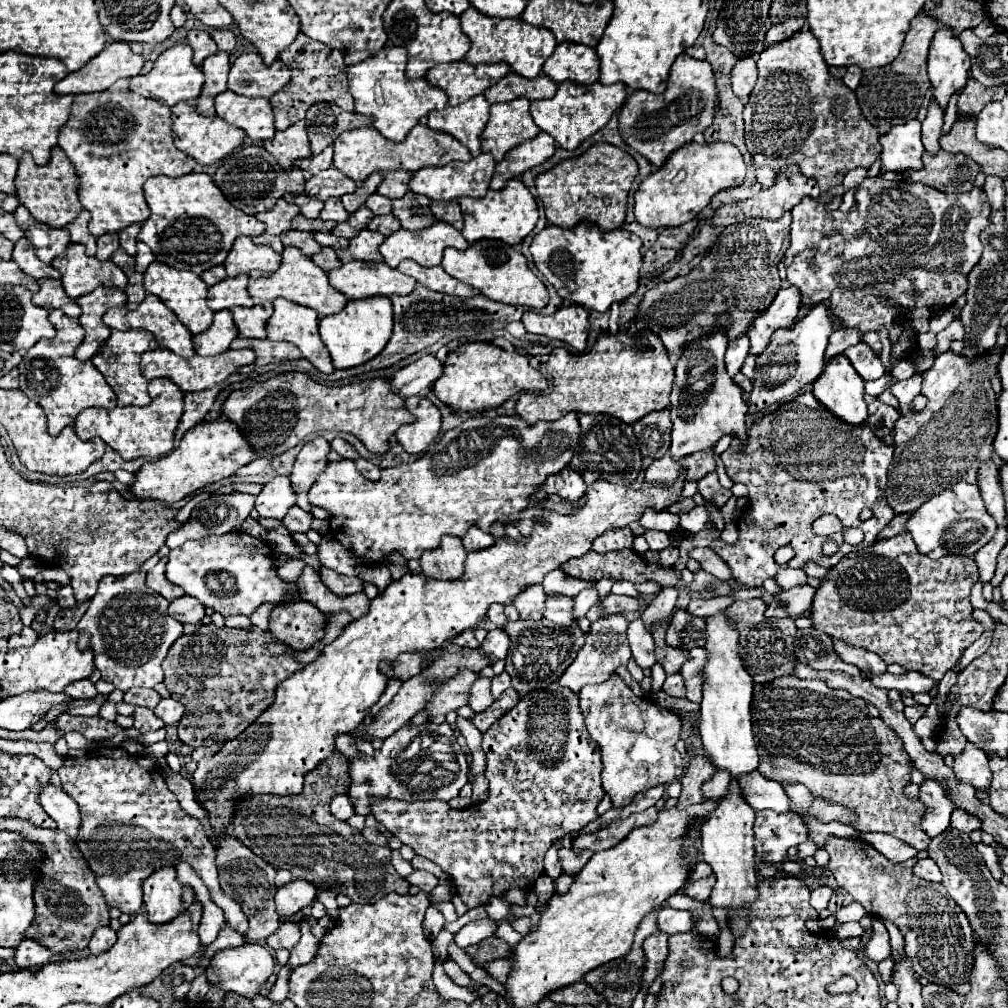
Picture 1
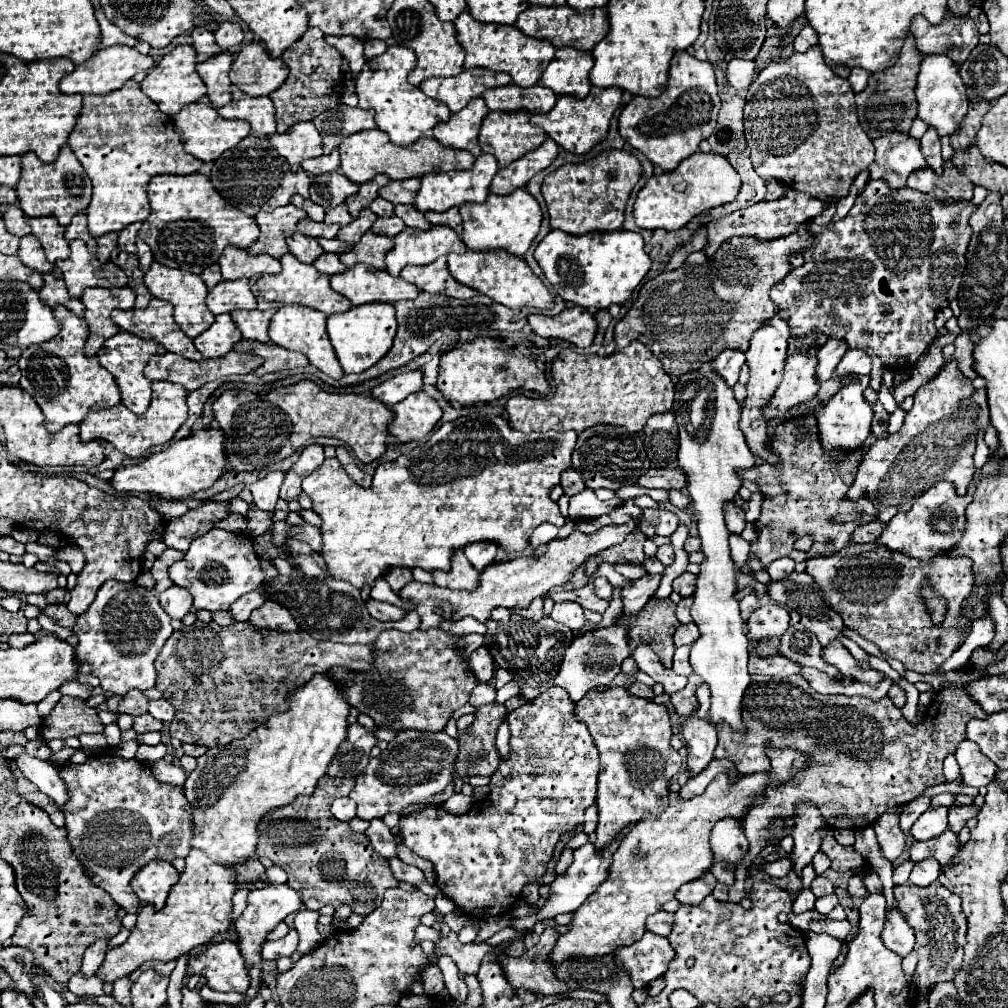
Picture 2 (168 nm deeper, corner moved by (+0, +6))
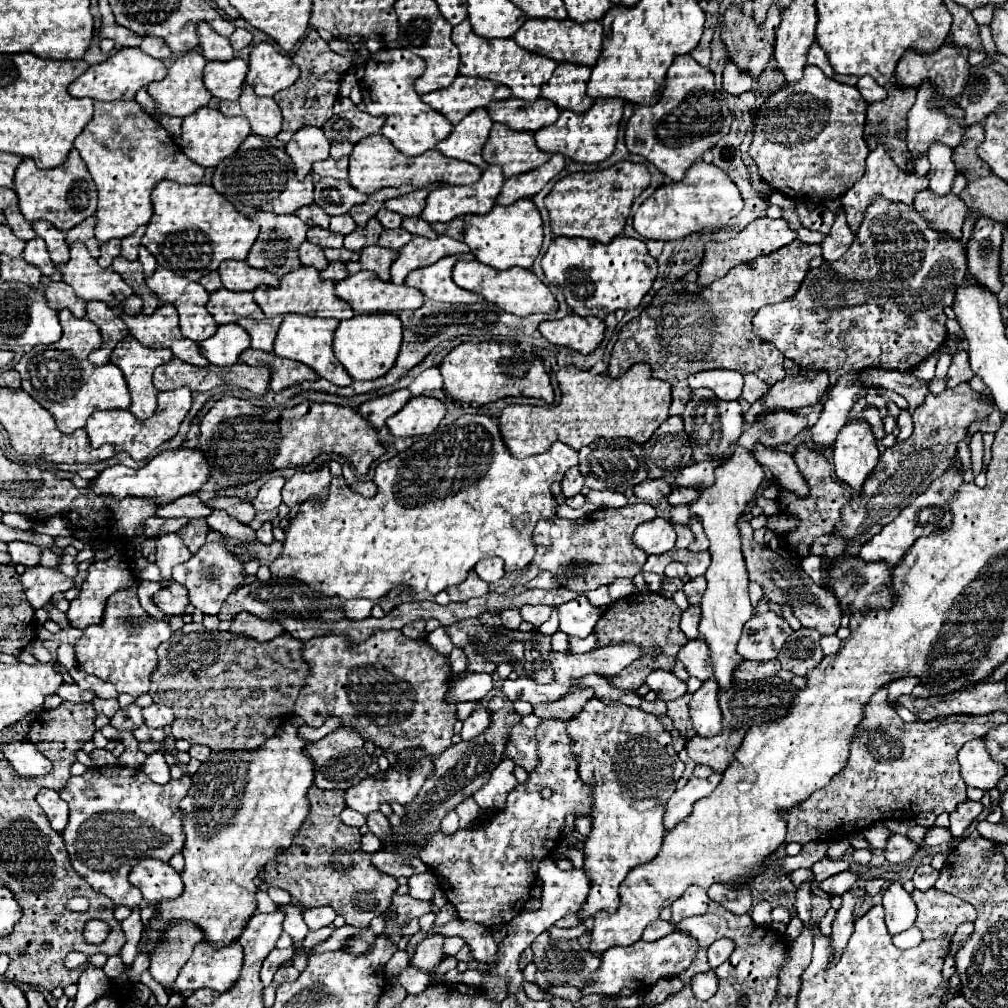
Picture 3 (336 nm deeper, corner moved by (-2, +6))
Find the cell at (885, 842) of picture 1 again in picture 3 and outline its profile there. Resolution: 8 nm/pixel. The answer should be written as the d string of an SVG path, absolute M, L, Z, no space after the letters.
M877 821L877 823L869 825L869 827L863 831L863 835L865 835L865 839L871 843L871 847L883 849L883 847L887 847L887 841L889 841L891 831L885 827L883 821Z

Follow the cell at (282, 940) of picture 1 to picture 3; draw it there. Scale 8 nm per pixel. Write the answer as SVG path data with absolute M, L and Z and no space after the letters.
M293 947L273 949L273 951L267 955L267 959L265 959L265 963L263 963L263 969L261 969L261 981L263 981L265 987L271 985L277 967L283 965L283 963L287 963L291 957L293 957Z

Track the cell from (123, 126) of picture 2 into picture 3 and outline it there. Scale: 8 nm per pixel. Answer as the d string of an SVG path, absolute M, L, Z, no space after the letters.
M135 99L133 101L95 101L95 113L93 119L85 125L85 129L75 139L75 149L81 153L93 181L99 193L99 207L95 211L97 225L95 225L95 237L99 243L105 243L109 239L123 239L131 235L139 225L147 225L153 215L151 205L151 191L157 181L171 179L179 183L201 183L205 169L187 155L183 155L181 147L175 143L175 139L169 135L169 131L153 119Z

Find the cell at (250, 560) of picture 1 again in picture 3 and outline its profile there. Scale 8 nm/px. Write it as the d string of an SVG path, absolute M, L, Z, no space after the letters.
M225 539L205 543L187 563L173 567L173 581L181 583L189 589L189 601L195 609L203 611L205 615L219 615L221 605L225 603L227 595L241 587L245 573L243 573L243 561L229 549Z

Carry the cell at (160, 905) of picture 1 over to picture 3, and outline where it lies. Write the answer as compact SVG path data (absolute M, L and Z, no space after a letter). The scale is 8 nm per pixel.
M157 859L139 861L129 873L129 881L141 889L149 905L155 905L163 899L175 899L183 891L181 875L169 863Z

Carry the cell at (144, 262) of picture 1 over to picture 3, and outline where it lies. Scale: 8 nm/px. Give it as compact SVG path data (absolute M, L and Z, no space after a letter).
M139 247L139 261L141 261L141 265L143 265L143 271L145 271L145 275L153 275L153 271L157 269L157 261L155 261L155 257L149 253L149 249L147 247Z

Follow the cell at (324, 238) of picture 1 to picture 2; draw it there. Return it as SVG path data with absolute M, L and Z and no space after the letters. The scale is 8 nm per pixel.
M317 239L317 241L323 247L323 251L327 251L327 253L345 253L351 249L347 243L343 243L339 239Z

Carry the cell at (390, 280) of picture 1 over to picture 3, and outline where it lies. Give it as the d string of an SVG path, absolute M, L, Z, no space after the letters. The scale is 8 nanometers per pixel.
M359 271L343 281L335 283L335 293L351 305L355 313L399 313L403 309L419 309L425 301L419 289L407 285L395 285L391 281L381 281L373 271Z

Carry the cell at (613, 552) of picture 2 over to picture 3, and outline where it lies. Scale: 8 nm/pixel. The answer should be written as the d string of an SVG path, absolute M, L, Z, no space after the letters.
M629 503L617 509L599 509L587 513L575 521L569 519L549 519L547 523L537 523L535 535L535 559L529 569L517 577L515 585L525 585L539 571L551 571L561 585L571 591L585 593L597 589L599 585L611 583L615 577L633 579L641 573L647 555L633 542L633 531L639 523L655 517L655 507L649 503Z

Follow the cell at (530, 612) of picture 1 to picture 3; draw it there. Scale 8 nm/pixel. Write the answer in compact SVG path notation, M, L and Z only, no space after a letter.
M523 605L521 607L521 617L529 623L533 623L535 627L543 625L551 615L551 607L549 605Z

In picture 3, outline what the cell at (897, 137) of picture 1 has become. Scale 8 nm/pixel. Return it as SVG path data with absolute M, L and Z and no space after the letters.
M877 145L877 149L871 151L869 157L867 157L867 169L865 169L863 179L857 181L857 183L841 197L841 203L843 203L843 207L845 207L847 223L849 223L851 231L857 231L857 229L859 229L859 223L861 223L861 219L863 219L863 211L865 211L867 203L871 203L871 199L875 199L877 195L883 195L883 197L889 199L889 201L903 201L903 203L911 205L913 199L915 199L915 191L921 191L921 189L925 189L927 185L929 185L929 183L927 183L927 175L917 175L915 171L909 173L909 171L905 171L905 169L899 169L899 167L891 161L887 149L885 149L883 145Z

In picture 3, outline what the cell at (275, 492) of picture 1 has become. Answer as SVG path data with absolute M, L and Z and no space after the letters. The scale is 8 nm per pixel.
M271 477L267 483L263 483L263 487L259 489L257 497L253 499L253 507L257 511L273 511L281 505L281 489L285 485L283 477Z

